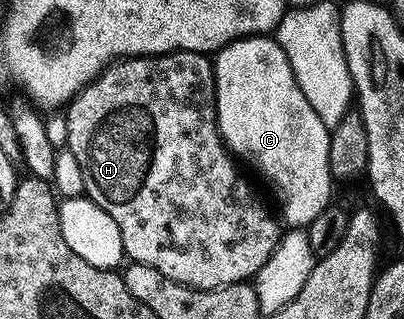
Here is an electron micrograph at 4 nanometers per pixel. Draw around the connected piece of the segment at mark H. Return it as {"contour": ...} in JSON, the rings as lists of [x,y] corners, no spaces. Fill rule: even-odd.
{"contour":[[[173,51],[170,55],[137,55],[118,60],[106,67],[92,83],[82,87],[79,94],[66,104],[66,111],[65,147],[73,157],[77,157],[77,165],[81,165],[81,173],[85,177],[83,189],[86,198],[105,209],[105,213],[109,213],[109,217],[117,221],[117,229],[121,229],[123,254],[130,262],[149,265],[157,269],[157,273],[165,273],[165,277],[175,283],[183,283],[187,287],[196,287],[202,291],[254,280],[265,261],[269,261],[269,257],[275,252],[275,246],[279,244],[281,223],[273,211],[271,216],[270,209],[259,200],[259,195],[251,188],[250,181],[239,172],[240,164],[236,156],[227,150],[223,138],[219,136],[215,116],[215,69],[212,60],[204,52]]]}

